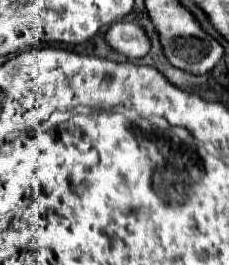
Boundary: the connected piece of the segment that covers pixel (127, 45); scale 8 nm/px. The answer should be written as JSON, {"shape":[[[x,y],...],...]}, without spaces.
{"shape":[[[117,22],[107,32],[107,42],[113,50],[135,60],[143,58],[151,50],[151,38],[135,22]]]}

